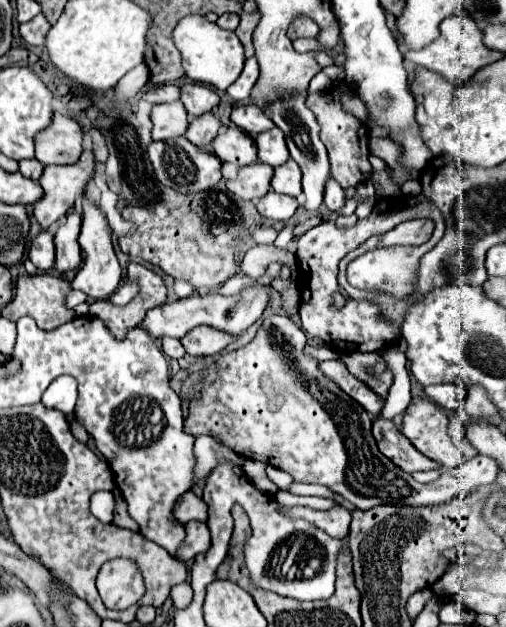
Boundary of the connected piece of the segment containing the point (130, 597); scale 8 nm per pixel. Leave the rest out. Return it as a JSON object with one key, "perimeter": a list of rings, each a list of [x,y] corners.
{"perimeter":[[[115,558],[101,566],[97,576],[101,600],[111,610],[125,610],[141,600],[145,582],[137,564],[129,558]]]}

